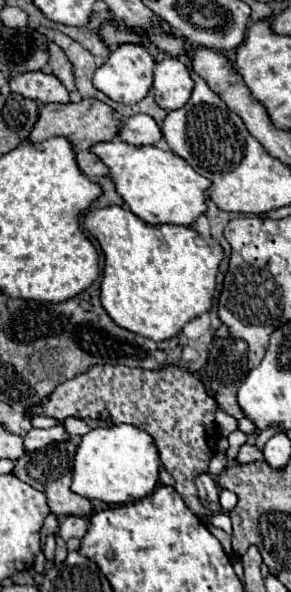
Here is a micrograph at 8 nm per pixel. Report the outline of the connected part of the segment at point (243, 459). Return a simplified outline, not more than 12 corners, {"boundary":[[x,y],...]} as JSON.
{"boundary":[[243,444],[237,460],[265,462],[261,450],[255,444]]}

